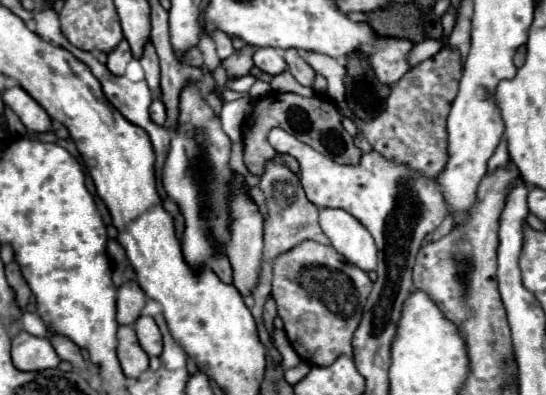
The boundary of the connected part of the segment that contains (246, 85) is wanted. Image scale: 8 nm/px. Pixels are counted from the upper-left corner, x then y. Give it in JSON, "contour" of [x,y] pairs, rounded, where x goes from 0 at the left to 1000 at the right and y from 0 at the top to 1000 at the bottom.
{"contour":[[[447,192],[447,197],[432,197],[432,203],[418,203],[414,223],[429,228],[429,233],[454,233],[465,208],[469,208],[465,192]]]}

